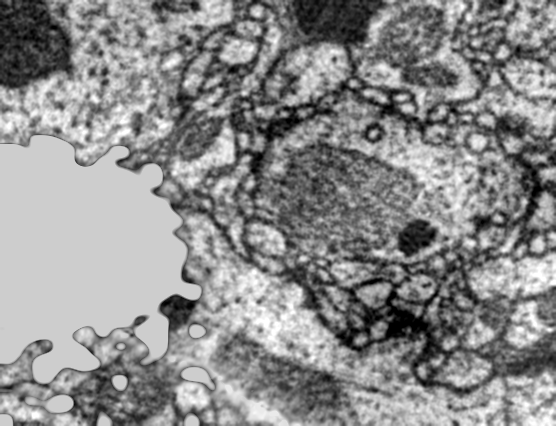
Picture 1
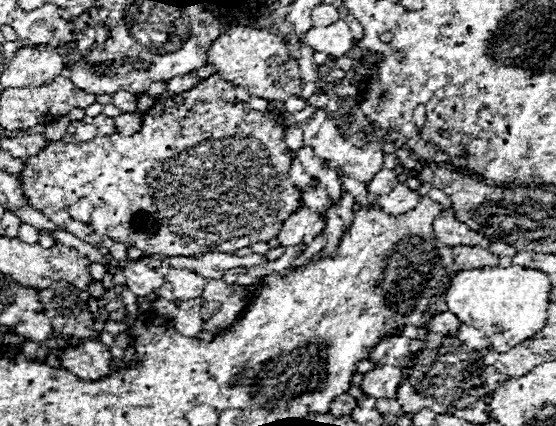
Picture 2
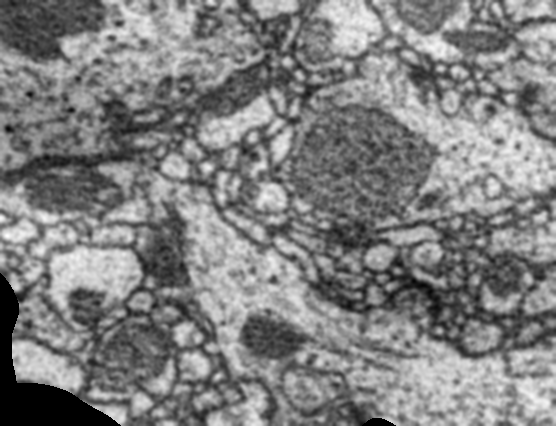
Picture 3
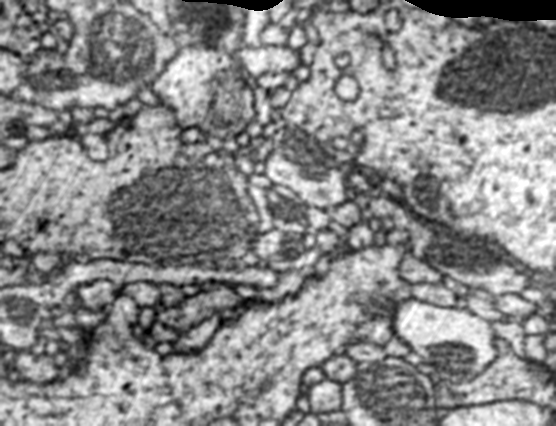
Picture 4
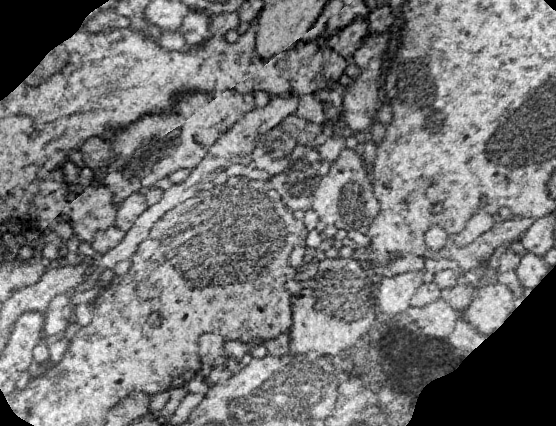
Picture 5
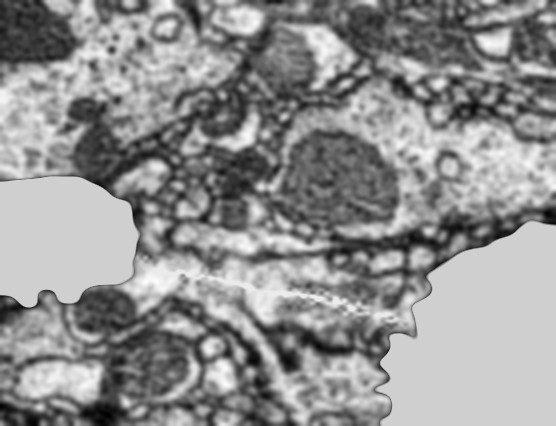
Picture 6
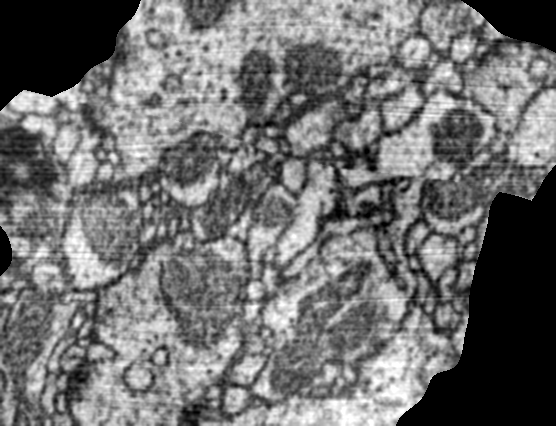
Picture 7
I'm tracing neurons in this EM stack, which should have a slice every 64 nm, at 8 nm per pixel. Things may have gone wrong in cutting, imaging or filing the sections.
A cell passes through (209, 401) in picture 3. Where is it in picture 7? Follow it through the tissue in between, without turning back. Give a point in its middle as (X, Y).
(446, 285)

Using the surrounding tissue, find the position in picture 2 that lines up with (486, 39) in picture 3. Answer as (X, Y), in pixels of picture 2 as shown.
(92, 66)

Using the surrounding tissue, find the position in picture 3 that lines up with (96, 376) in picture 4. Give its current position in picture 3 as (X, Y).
(428, 338)

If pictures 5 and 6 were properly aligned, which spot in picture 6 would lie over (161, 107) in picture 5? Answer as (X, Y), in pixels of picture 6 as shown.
(287, 315)

